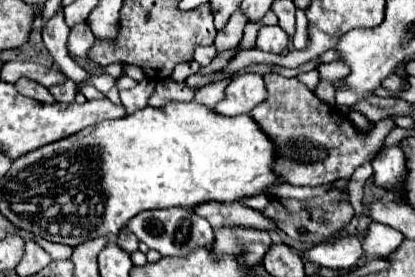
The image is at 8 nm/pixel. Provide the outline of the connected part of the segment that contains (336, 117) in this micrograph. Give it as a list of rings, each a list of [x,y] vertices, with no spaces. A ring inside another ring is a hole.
[[[266,73],[264,81],[268,97],[264,103],[252,109],[250,115],[280,147],[274,169],[290,185],[324,185],[336,179],[348,179],[356,167],[364,165],[380,151],[386,135],[396,127],[392,117],[386,117],[374,125],[370,135],[360,135],[356,127],[344,119],[346,115],[316,99],[314,93],[300,81],[290,81],[280,75],[276,75],[272,81],[272,73]]]

